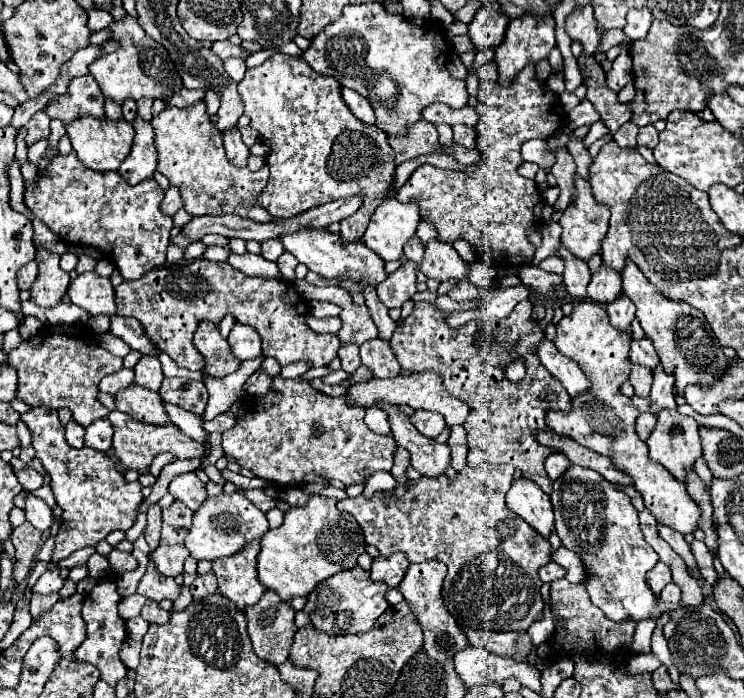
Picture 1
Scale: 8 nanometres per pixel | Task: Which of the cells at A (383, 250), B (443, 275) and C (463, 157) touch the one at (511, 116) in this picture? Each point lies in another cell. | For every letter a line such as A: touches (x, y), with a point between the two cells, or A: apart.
A: touches (408, 202)
B: touches (444, 241)
C: touches (479, 158)

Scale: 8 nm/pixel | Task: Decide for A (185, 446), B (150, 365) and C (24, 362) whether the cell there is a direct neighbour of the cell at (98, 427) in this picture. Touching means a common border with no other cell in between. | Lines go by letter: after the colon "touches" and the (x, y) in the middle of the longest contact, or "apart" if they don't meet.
A: touches (113, 430)
B: apart
C: touches (96, 419)

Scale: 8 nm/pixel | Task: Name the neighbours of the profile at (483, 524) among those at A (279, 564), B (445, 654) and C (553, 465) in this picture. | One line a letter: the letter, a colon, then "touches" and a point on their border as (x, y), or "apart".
A: touches (336, 506)
B: touches (441, 587)
C: apart

